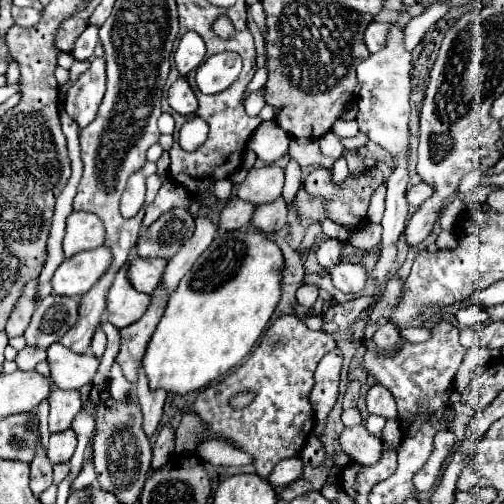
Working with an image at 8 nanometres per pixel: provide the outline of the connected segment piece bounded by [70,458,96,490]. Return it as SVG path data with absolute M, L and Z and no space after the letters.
M86 458L84 464L82 464L82 470L80 470L80 474L76 476L76 480L72 482L72 488L70 488L70 490L80 490L80 488L86 488L86 486L90 486L90 484L94 484L94 482L96 482L94 464L92 464L90 458Z

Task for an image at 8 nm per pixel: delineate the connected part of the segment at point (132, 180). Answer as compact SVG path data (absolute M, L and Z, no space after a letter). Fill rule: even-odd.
M148 161L142 169L130 176L120 202L120 212L124 218L132 218L138 214L145 201L146 179L155 174L156 170L156 164Z

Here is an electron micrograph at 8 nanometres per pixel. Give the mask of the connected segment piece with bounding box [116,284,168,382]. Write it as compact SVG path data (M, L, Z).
M158 284L154 294L150 296L150 302L152 304L148 306L148 312L138 322L134 322L134 324L120 330L122 348L120 348L120 354L118 354L116 362L122 366L122 372L124 372L128 382L136 382L148 338L152 336L152 332L158 324L158 318L162 316L164 306L168 302L168 294L164 294L164 286Z

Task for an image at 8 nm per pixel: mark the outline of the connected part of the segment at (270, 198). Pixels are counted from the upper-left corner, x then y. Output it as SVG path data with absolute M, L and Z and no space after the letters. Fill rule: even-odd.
M262 166L252 168L248 178L238 188L238 198L244 202L252 202L254 206L270 204L280 198L284 186L284 170L278 166Z

